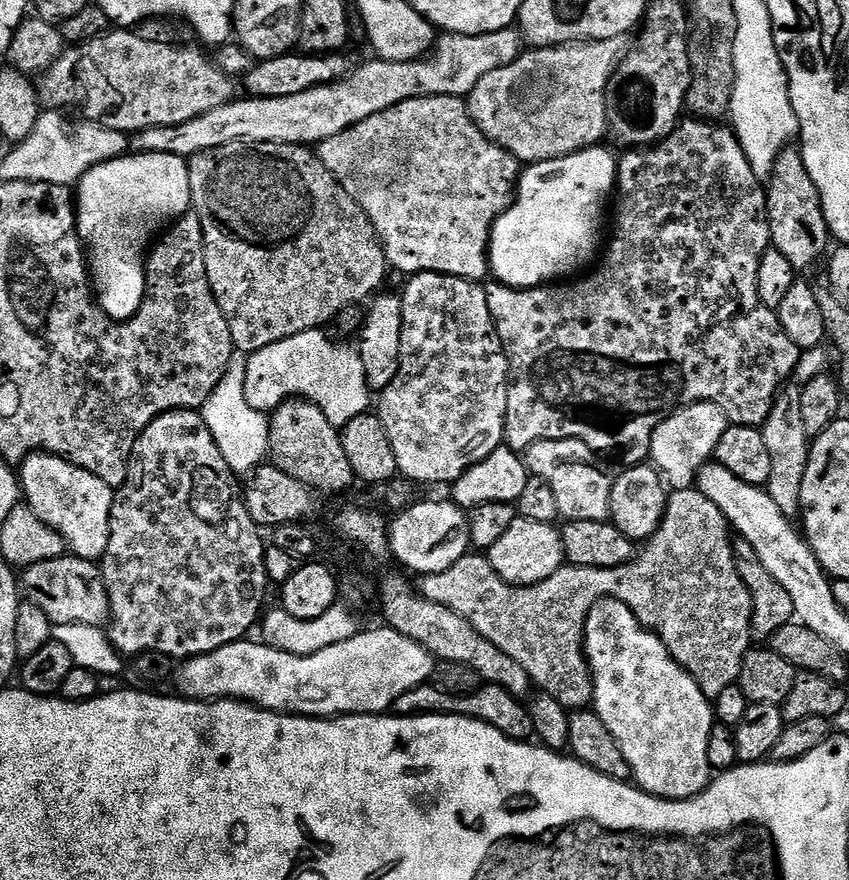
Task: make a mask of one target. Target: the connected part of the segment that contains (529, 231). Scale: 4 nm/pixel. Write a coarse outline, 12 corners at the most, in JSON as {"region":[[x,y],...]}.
{"region":[[618,156],[530,164],[488,237],[499,283],[538,288],[597,259]]}

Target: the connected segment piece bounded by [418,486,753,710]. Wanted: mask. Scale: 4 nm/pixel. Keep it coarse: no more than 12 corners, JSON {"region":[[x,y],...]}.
{"region":[[695,486],[617,568],[534,586],[487,555],[420,576],[567,710],[591,705],[593,604],[630,606],[715,698],[752,599],[728,519]]}

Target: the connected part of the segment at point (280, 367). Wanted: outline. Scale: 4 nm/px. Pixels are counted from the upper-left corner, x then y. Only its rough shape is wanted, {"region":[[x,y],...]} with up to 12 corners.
{"region":[[324,328],[251,353],[246,402],[297,398],[338,430],[369,411],[359,351]]}

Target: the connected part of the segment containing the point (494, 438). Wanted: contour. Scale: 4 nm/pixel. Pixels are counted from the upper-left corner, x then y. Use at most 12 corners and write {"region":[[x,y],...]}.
{"region":[[417,272],[378,415],[451,486],[505,443],[508,359],[475,280]]}

